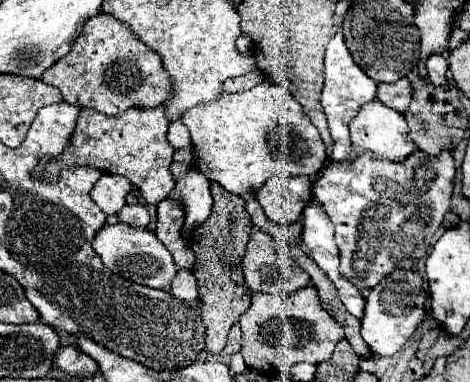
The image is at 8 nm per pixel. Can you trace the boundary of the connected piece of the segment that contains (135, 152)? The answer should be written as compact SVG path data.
M162 103L150 109L126 109L120 115L104 115L94 109L82 109L72 135L72 145L58 159L52 159L36 171L46 181L54 181L58 171L68 163L98 167L130 179L140 189L146 203L158 205L174 187L174 177L170 171L170 165L174 163L174 147L166 137L170 119L166 117L164 107L166 105Z

